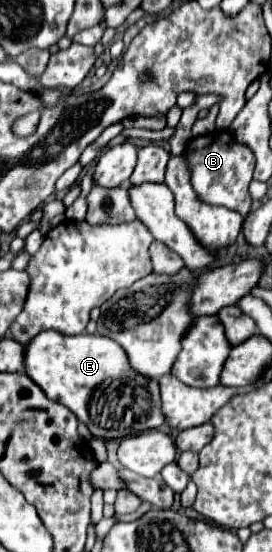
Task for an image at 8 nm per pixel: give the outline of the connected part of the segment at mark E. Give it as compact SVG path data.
M42 331L26 345L24 365L28 377L42 387L46 397L66 405L78 417L78 421L82 421L98 439L122 439L128 435L138 435L142 431L160 429L166 421L162 415L158 379L136 375L136 381L130 381L128 375L132 373L132 367L126 359L126 351L122 351L118 343L102 335L58 335L58 331Z

